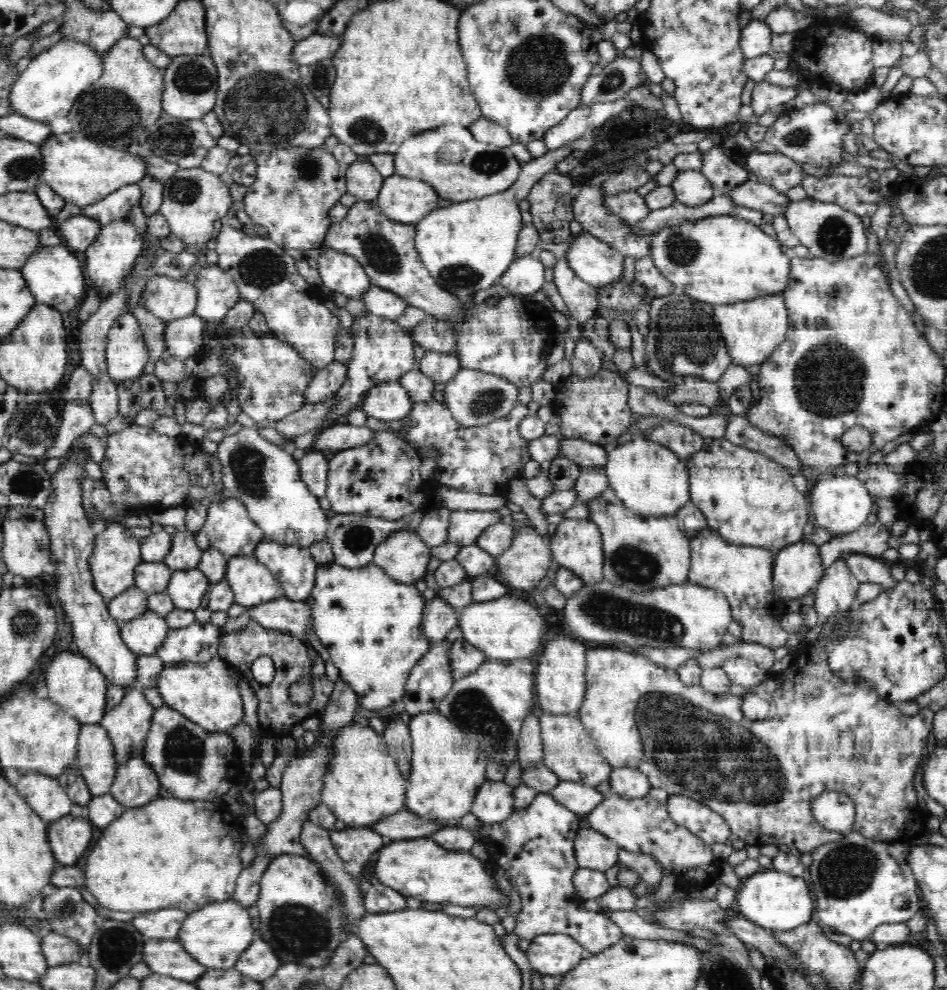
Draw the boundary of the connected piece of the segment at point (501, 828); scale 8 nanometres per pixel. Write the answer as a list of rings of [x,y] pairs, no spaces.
[[[539,792],[525,809],[515,809],[506,820],[498,824],[481,823],[476,836],[476,841],[481,842],[486,848],[491,862],[504,869],[507,879],[512,880],[522,899],[522,909],[516,917],[516,928],[513,933],[518,939],[532,941],[541,935],[563,933],[576,940],[586,951],[587,955],[600,953],[623,938],[621,928],[601,912],[592,912],[582,908],[577,888],[573,885],[575,875],[579,870],[574,852],[574,840],[580,830],[580,819],[563,804],[560,804],[549,792]]]

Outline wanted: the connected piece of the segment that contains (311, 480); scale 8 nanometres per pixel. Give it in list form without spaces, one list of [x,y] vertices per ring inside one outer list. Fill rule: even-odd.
[[[309,449],[299,461],[301,479],[316,496],[326,495],[329,462],[323,451]]]

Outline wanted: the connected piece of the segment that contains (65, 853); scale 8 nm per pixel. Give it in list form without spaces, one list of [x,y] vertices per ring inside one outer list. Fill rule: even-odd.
[[[68,814],[49,827],[48,840],[56,860],[64,867],[75,867],[94,840],[91,822],[84,817],[72,817]]]

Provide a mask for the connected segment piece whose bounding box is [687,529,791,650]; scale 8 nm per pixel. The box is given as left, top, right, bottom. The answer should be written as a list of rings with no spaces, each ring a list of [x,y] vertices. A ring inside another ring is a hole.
[[[703,529],[689,543],[691,566],[687,582],[714,589],[728,599],[733,620],[743,626],[741,638],[744,642],[760,643],[773,650],[780,646],[787,647],[786,642],[791,634],[783,630],[779,620],[787,611],[773,585],[776,554],[762,547],[736,546],[708,529]]]

